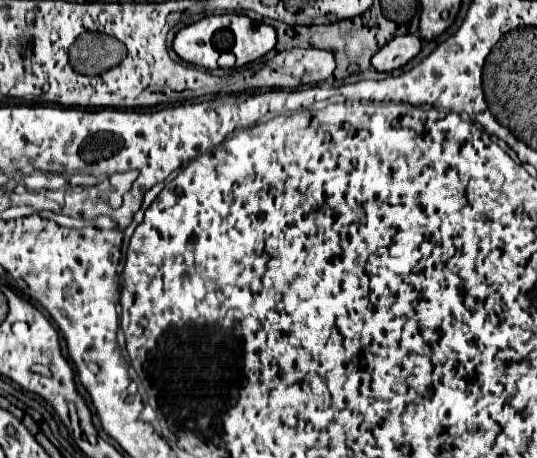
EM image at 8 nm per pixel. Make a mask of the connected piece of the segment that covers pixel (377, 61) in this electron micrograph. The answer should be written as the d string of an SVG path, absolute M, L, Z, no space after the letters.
M407 34L407 36L397 36L389 44L385 44L371 60L373 68L377 72L391 72L401 66L405 66L411 58L415 58L421 50L421 38Z

